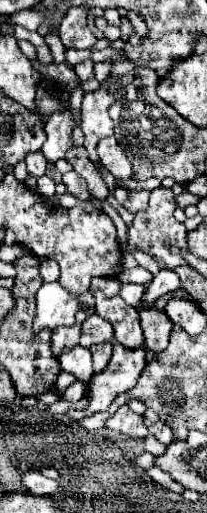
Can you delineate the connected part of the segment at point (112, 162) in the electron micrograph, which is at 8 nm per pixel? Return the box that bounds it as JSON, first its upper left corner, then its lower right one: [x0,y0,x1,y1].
[97,136,131,180]

